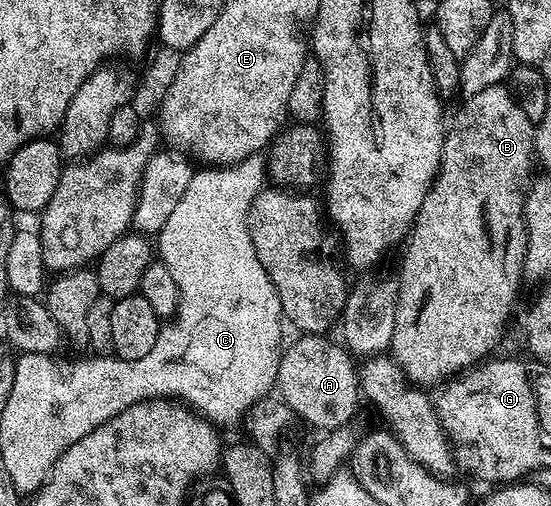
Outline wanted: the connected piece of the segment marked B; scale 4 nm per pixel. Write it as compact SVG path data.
M507 85L482 88L482 92L474 92L463 99L460 111L451 115L450 125L444 136L440 171L432 181L432 187L422 200L422 208L418 208L412 228L403 243L404 255L400 258L400 278L396 288L396 311L394 312L394 334L390 347L391 357L396 359L401 373L417 388L439 387L449 380L455 379L461 372L475 367L485 361L493 353L492 349L500 342L504 329L508 326L508 317L512 314L512 305L516 302L516 293L520 290L520 282L524 278L524 253L528 239L528 226L524 222L524 195L530 186L532 162L534 166L534 123L528 119L526 112L512 97L512 91Z

